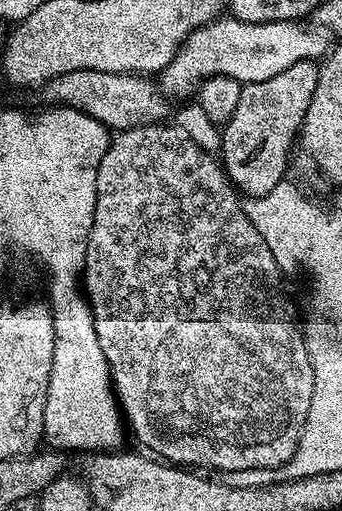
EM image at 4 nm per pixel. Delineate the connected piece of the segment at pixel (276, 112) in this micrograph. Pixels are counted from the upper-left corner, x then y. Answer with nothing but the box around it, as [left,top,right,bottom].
[221,62,319,198]

